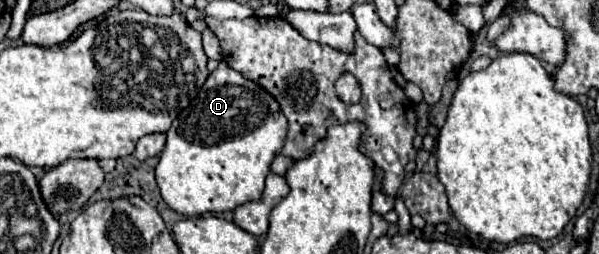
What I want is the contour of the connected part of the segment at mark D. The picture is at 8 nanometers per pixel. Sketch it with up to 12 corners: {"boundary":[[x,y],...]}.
{"boundary":[[221,60],[155,168],[185,216],[259,200],[287,118]]}

